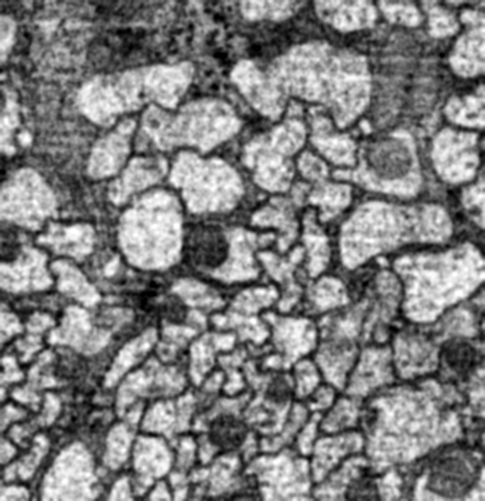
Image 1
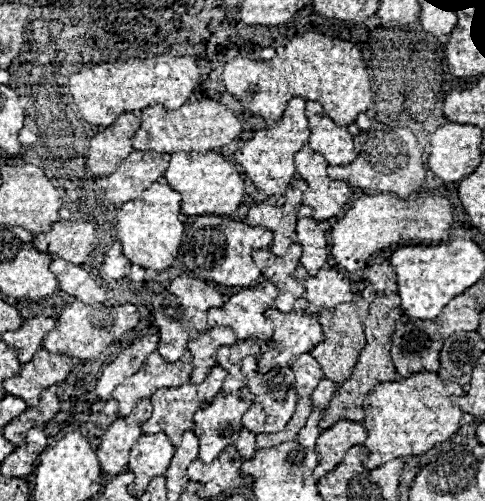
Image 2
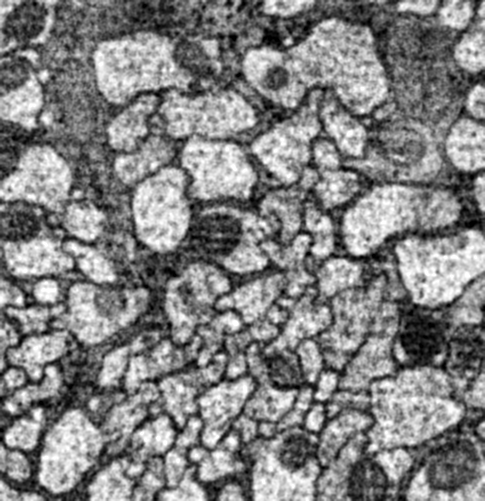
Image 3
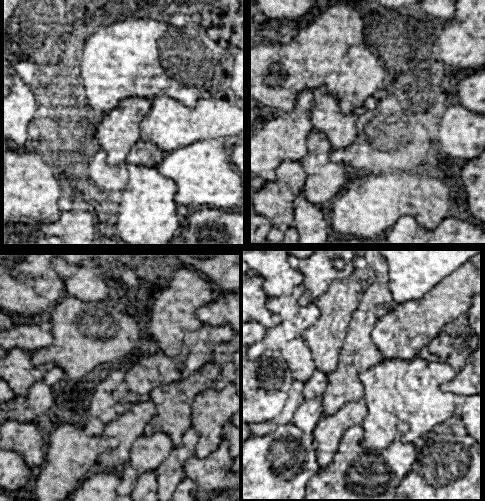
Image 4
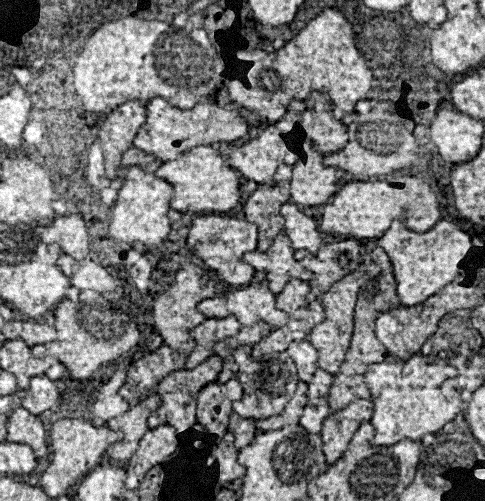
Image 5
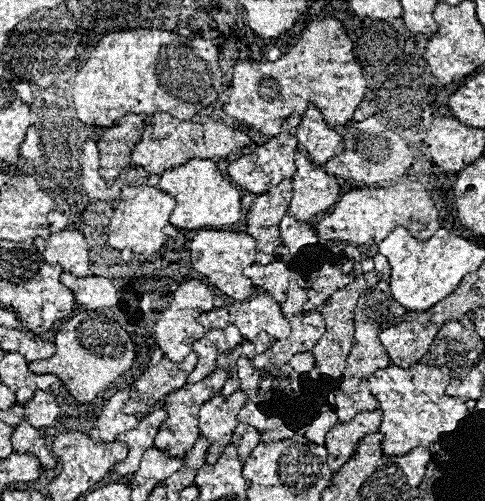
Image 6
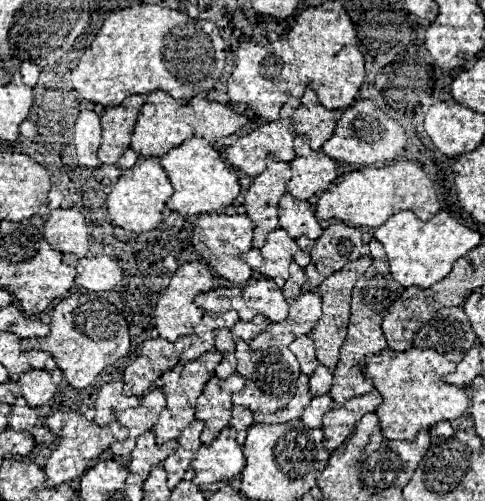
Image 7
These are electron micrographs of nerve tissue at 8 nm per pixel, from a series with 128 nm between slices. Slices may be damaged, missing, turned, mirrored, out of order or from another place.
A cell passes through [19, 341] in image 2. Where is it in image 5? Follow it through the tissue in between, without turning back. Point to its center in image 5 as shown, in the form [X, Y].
[33, 333]

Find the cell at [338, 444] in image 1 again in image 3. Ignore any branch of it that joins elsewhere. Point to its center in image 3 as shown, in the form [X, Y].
[332, 439]

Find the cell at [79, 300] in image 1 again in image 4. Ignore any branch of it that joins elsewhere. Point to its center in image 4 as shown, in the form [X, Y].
[82, 283]

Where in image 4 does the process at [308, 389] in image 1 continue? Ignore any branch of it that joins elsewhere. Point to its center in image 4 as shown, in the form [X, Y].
[297, 353]

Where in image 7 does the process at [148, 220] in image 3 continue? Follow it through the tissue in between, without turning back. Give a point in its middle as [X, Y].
[137, 201]

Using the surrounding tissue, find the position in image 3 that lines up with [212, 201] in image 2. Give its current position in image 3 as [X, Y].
[226, 188]

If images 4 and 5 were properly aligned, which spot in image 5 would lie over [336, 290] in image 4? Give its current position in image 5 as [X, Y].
[341, 293]

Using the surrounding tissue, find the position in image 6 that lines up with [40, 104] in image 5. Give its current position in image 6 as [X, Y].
[39, 122]

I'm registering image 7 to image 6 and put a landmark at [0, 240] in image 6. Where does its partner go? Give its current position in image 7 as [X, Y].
[0, 221]

